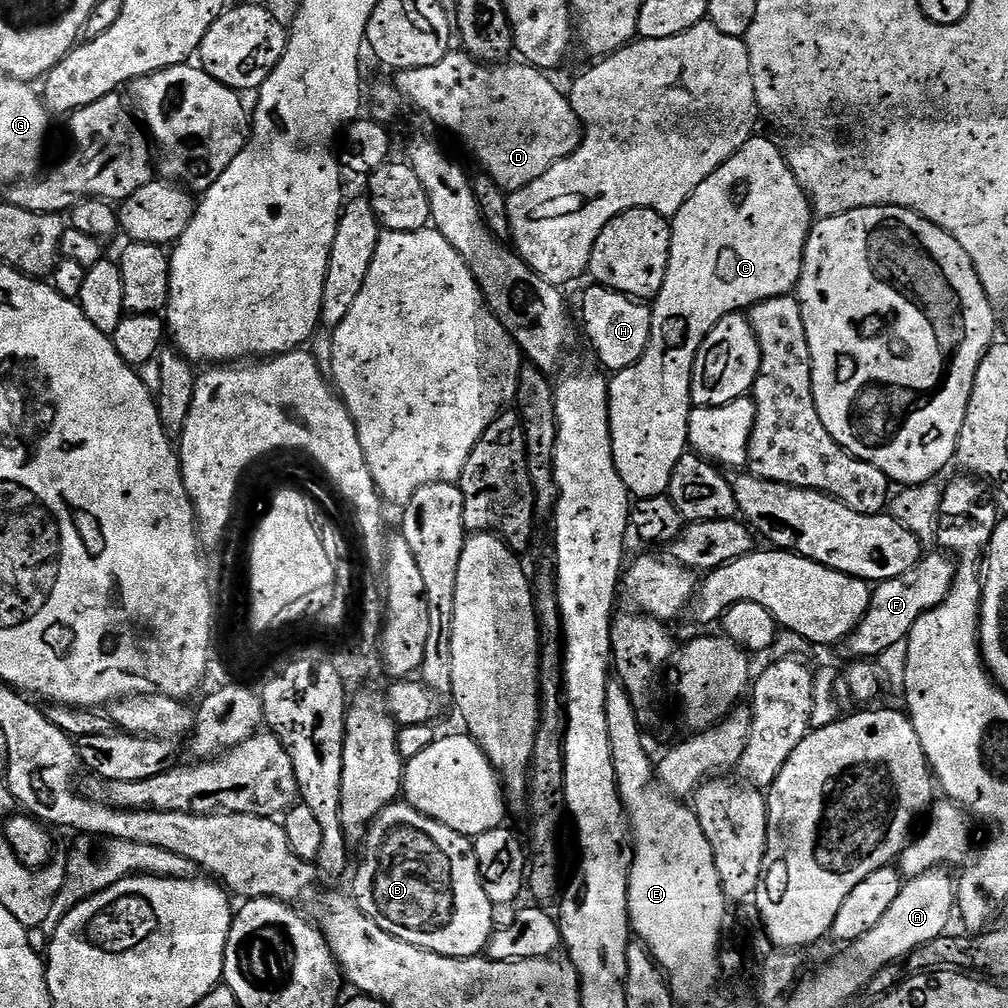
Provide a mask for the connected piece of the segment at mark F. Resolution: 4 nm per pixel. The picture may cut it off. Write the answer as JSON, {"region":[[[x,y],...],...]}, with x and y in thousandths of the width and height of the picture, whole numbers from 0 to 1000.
{"region":[[[928,546],[918,551],[899,569],[891,569],[891,573],[874,575],[865,583],[865,600],[855,613],[853,620],[836,636],[835,643],[845,653],[870,653],[887,637],[901,634],[903,625],[915,609],[930,603],[942,589],[942,581],[948,572],[949,557],[939,547]]]}

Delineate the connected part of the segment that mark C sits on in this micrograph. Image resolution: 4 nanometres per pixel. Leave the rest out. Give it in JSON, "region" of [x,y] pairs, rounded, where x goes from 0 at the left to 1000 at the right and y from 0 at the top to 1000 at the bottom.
{"region":[[[747,134],[746,138],[738,142],[736,149],[732,149],[724,158],[716,161],[716,165],[712,165],[712,169],[708,169],[708,173],[704,173],[704,177],[700,177],[700,181],[696,181],[696,185],[692,185],[692,188],[688,188],[688,192],[685,192],[685,196],[681,196],[677,208],[673,208],[673,212],[666,215],[667,239],[665,240],[665,256],[661,264],[661,276],[657,288],[645,302],[647,308],[647,340],[641,343],[637,355],[633,355],[633,359],[629,363],[610,370],[603,378],[605,438],[609,446],[609,462],[613,462],[613,470],[617,474],[617,478],[621,478],[624,493],[631,496],[660,491],[665,482],[665,474],[669,470],[669,462],[673,462],[673,454],[677,454],[680,448],[684,447],[683,420],[688,404],[687,399],[687,368],[688,367],[690,352],[700,335],[700,331],[704,331],[704,327],[708,327],[708,323],[712,323],[712,319],[716,319],[716,315],[720,315],[724,312],[737,311],[760,296],[787,293],[791,282],[794,280],[800,240],[802,239],[802,233],[806,231],[808,221],[806,202],[796,188],[792,177],[788,177],[786,166],[782,163],[776,147],[774,151],[773,145],[768,140],[761,139],[760,136],[754,134]]]}

